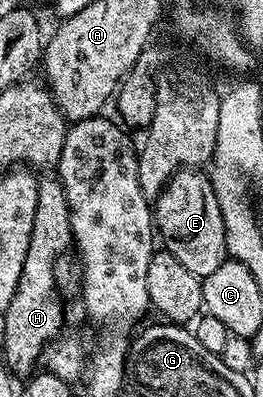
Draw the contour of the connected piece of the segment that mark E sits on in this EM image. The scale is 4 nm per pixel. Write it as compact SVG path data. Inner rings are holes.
M201 168L182 169L164 186L152 205L157 236L165 252L176 255L192 275L200 279L212 275L220 263L228 260L226 227L213 180Z

